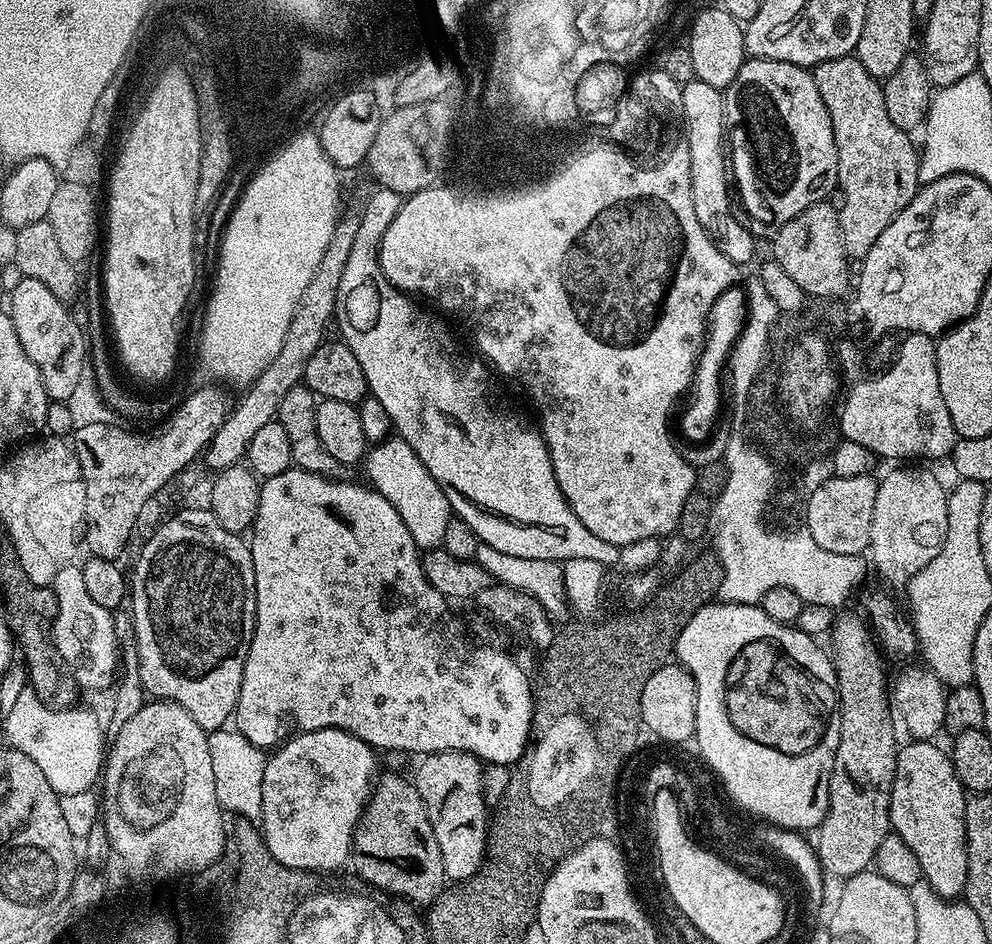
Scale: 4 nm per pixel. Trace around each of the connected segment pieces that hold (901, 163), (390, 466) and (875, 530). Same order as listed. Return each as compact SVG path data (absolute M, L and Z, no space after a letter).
M855 55L834 58L833 60L817 64L814 69L814 75L818 86L818 94L822 94L822 102L830 114L830 122L834 130L834 142L838 146L838 178L840 179L838 188L841 193L844 191L844 208L842 204L839 209L842 242L846 246L849 257L863 258L870 250L870 246L874 246L874 242L878 242L878 234L882 234L882 230L886 230L886 226L890 226L890 222L894 222L894 218L898 218L898 214L902 210L906 210L906 206L910 206L910 202L916 197L916 193L920 191L922 185L918 178L918 170L920 169L922 156L918 151L917 145L916 148L912 145L913 137L909 133L902 131L898 126L894 126L894 122L890 122L890 114L886 114L886 98L884 97L881 81L871 76L866 70L866 66L862 66L862 62L857 60Z
M399 438L382 440L369 447L363 461L362 469L368 477L367 483L375 488L398 514L404 516L406 530L410 530L410 538L414 538L417 548L427 550L441 547L446 533L446 526L454 517L446 494L434 482L434 474L422 466L422 458L414 454L414 450L406 441Z
M898 466L877 483L874 517L871 522L869 555L873 569L888 582L907 585L908 580L918 574L938 554L946 538L948 492L939 478L924 466Z

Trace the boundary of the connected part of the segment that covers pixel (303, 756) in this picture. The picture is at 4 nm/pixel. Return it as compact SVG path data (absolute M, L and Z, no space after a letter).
M341 728L301 731L296 735L300 736L293 740L285 739L264 762L260 815L264 845L274 859L287 868L300 868L315 874L336 872L347 862L348 855L349 860L353 855L352 837L372 794L377 775L377 753L371 744L362 742L354 734L343 732Z

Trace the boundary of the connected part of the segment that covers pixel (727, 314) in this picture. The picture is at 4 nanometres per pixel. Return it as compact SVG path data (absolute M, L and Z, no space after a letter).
M740 286L727 288L715 299L709 316L708 331L705 333L704 345L700 356L696 360L696 370L693 376L690 392L690 404L682 414L680 420L680 434L694 441L702 441L710 434L720 414L721 402L724 399L720 374L727 367L732 349L735 347L739 336L744 331L744 324L748 318L748 299L745 289Z

